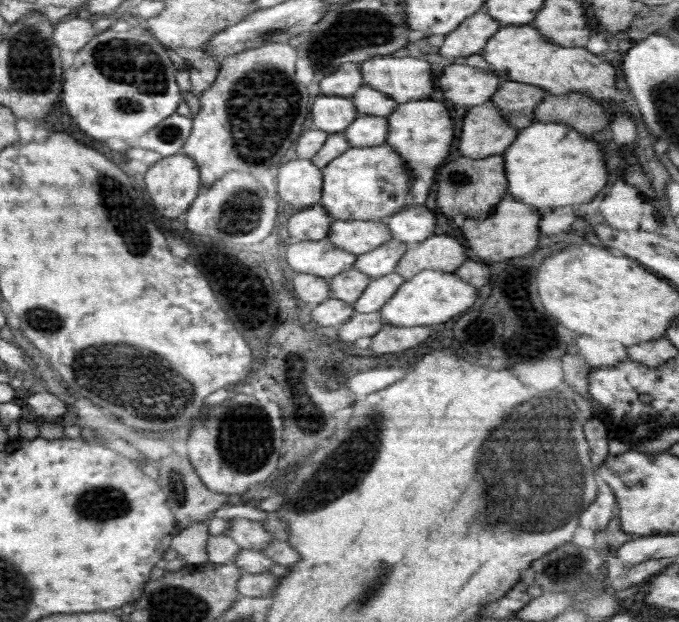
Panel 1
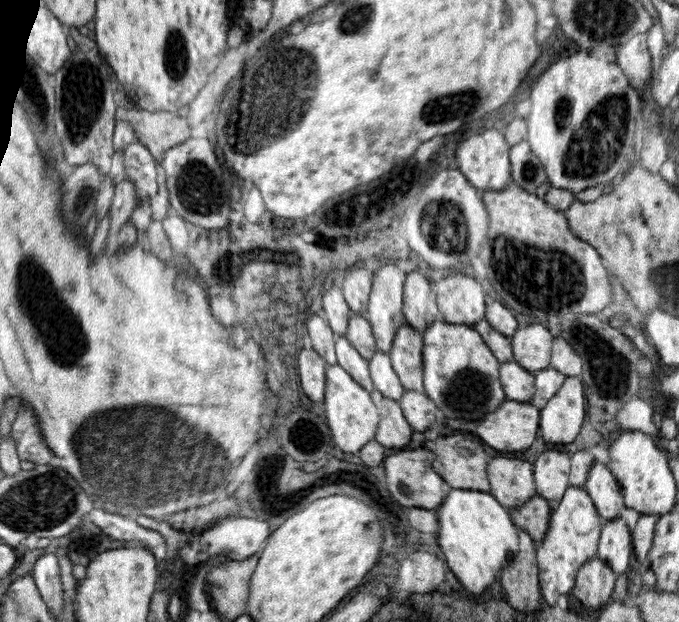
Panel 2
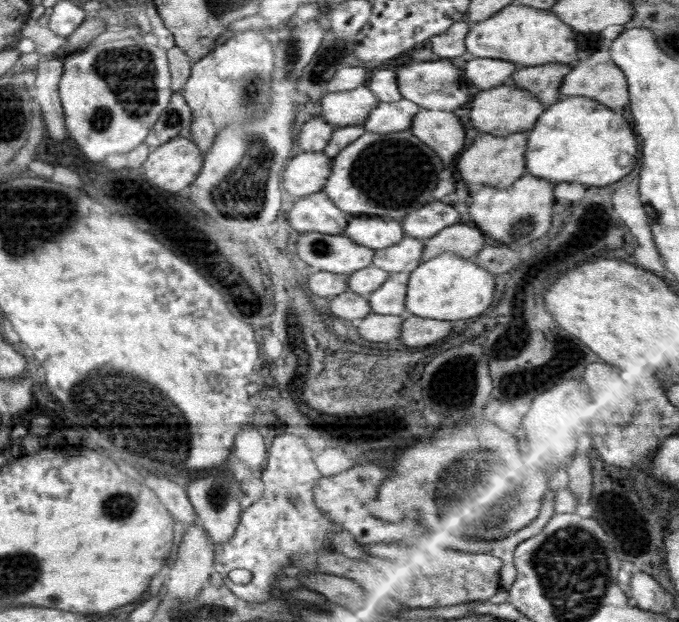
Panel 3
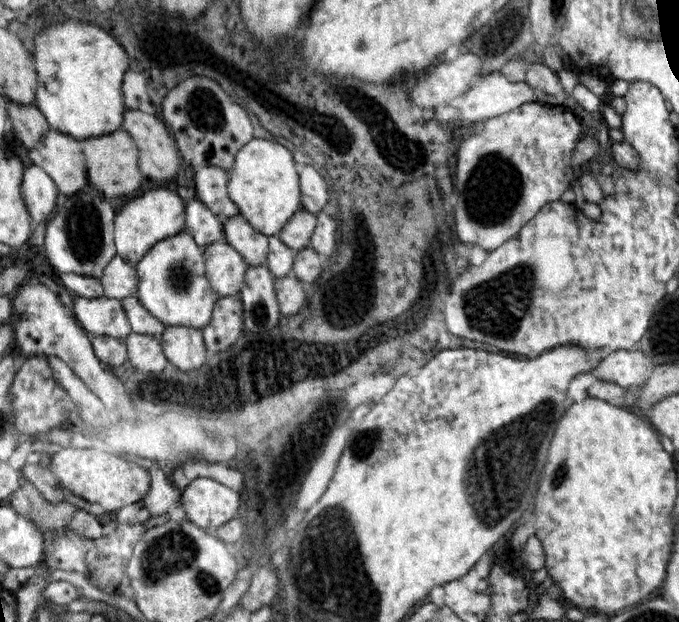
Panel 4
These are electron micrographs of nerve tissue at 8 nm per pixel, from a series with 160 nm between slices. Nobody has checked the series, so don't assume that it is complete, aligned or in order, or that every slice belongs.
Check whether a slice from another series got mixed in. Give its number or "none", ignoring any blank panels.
none

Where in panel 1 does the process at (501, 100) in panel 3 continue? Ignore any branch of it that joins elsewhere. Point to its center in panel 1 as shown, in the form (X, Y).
(485, 133)

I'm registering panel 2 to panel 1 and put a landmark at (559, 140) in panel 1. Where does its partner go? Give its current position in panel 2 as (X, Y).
(490, 533)

